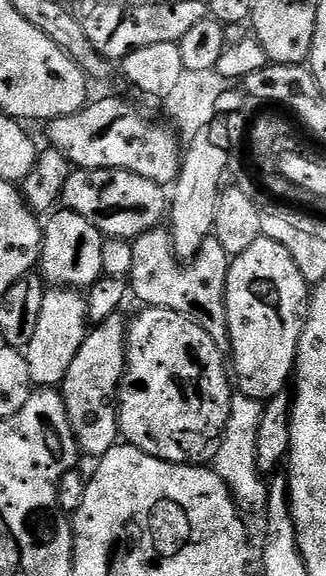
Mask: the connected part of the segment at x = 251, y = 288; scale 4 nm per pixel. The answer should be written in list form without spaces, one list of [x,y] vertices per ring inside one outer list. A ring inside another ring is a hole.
[[[261,238],[253,242],[249,250],[232,259],[225,286],[225,314],[231,339],[229,360],[233,365],[233,384],[239,394],[266,402],[284,392],[292,383],[295,355],[303,333],[303,322],[307,319],[308,303],[309,285],[305,278],[301,278],[301,270],[297,270],[297,265],[293,258],[289,258],[289,250],[285,250],[285,246]]]

